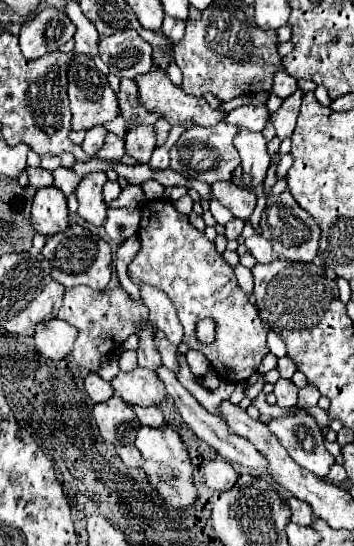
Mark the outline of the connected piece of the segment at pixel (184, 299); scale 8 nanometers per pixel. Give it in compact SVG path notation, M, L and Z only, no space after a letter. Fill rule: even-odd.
M149 201L143 205L139 239L141 251L129 265L131 279L135 283L155 285L169 295L185 329L183 341L191 349L201 351L223 381L247 381L269 353L267 329L261 323L255 305L249 301L249 295L239 289L233 269L217 255L215 243L209 241L205 233L197 231L187 215L181 215L171 201ZM205 317L213 317L217 323L217 339L211 345L197 343L197 337L193 335L197 321Z

